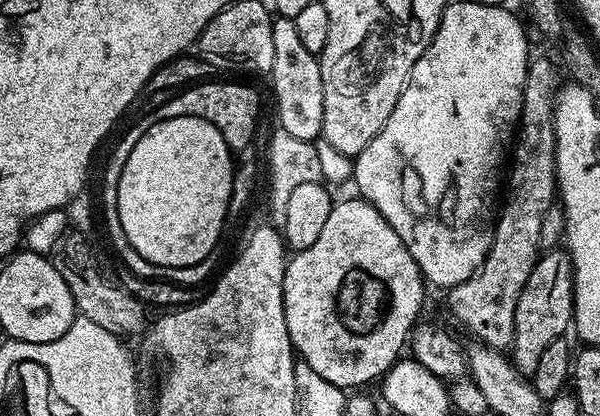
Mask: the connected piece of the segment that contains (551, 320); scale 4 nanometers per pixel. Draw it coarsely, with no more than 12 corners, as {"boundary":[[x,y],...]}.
{"boundary":[[565,250],[539,254],[516,301],[512,362],[526,377],[574,317]]}

